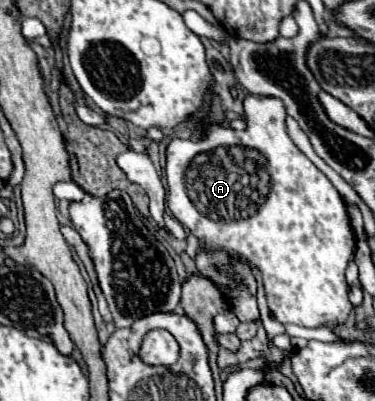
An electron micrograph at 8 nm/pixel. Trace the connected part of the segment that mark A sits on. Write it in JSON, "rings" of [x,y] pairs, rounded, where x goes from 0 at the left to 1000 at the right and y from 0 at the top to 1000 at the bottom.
{"rings":[[[667,237],[651,247],[651,277],[661,297],[656,327],[576,317],[539,352],[459,347],[448,357],[443,451],[453,481],[443,506],[485,566],[544,611],[635,631],[693,671],[715,771],[741,805],[789,805],[805,815],[912,810],[939,776],[917,671],[949,616],[923,501],[768,342],[752,252]]]}

